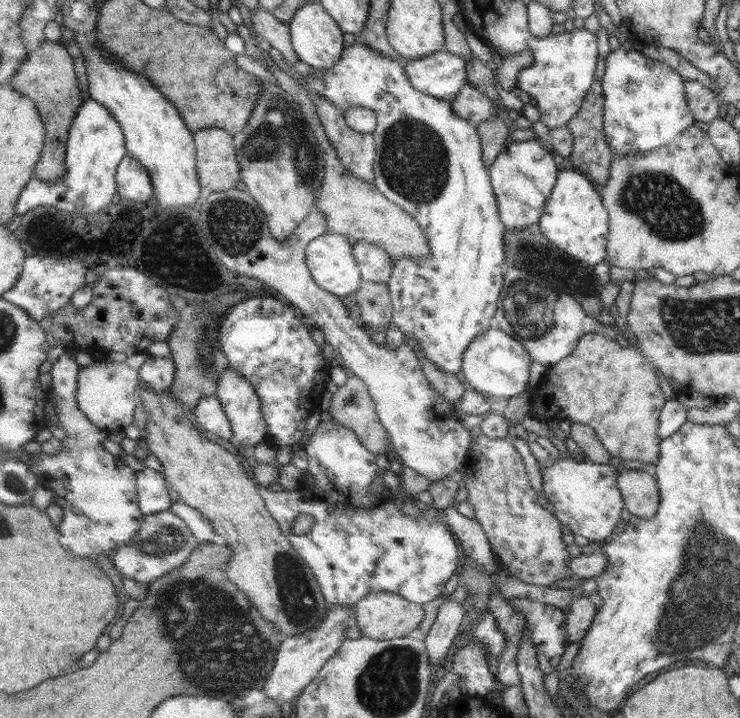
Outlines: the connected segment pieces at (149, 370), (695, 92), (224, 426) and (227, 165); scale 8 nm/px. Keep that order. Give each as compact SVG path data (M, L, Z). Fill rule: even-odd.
M149 355L140 370L141 384L158 393L169 393L176 377L176 364L171 355Z
M683 82L683 94L695 121L708 123L718 116L718 100L715 92L704 88L699 82Z
M217 395L203 397L194 410L196 422L207 435L222 443L233 441L233 428Z
M222 128L194 131L198 148L198 175L207 191L225 192L242 180L242 168L234 145L234 135Z

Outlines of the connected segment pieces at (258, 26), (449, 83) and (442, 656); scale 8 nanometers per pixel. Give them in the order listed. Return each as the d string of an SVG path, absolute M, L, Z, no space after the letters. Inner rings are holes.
M259 7L251 16L252 27L258 37L262 37L282 53L287 64L300 61L292 43L292 32L288 23L281 22L271 11Z
M446 48L425 58L405 61L405 74L416 89L453 101L466 86L468 62Z
M447 601L439 606L437 617L426 635L430 664L446 666L452 656L456 639L465 620L463 602Z

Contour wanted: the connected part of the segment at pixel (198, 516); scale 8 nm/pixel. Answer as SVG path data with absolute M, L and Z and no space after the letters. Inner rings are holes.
M178 500L170 508L177 516L180 516L191 529L191 532L203 543L217 543L227 545L228 542L220 537L213 528L212 522L196 508Z

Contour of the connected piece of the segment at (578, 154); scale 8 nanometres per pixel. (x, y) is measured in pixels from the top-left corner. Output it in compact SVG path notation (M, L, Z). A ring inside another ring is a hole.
M595 78L594 84L591 84L591 89L587 91L579 111L566 124L572 136L572 149L567 160L571 162L575 170L582 172L587 180L591 180L599 187L603 187L610 176L610 162L613 158L605 136L603 136L603 118L605 118L605 101L602 95L602 82Z

